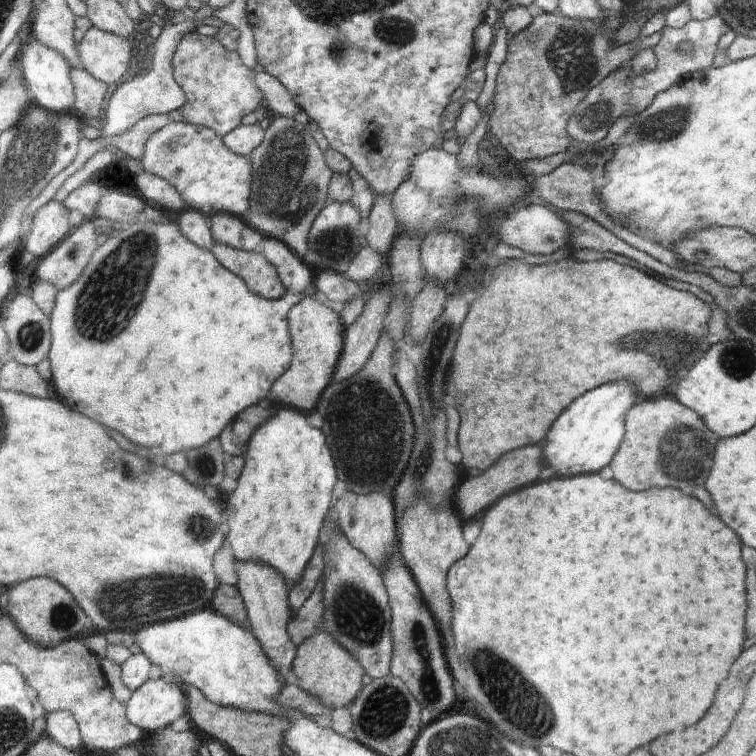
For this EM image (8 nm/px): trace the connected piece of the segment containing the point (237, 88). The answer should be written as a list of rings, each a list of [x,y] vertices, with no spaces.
[[[191,31],[182,40],[175,57],[175,78],[186,92],[188,103],[181,110],[186,123],[213,129],[220,137],[232,133],[238,120],[260,104],[262,92],[254,86],[254,72],[248,70],[236,52],[226,50],[218,38]]]

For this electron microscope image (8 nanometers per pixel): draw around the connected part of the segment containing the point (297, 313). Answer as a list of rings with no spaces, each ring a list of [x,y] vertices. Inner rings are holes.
[[[316,292],[308,293],[305,298],[291,310],[288,316],[290,320],[291,350],[294,357],[291,359],[291,369],[287,371],[276,383],[272,390],[273,402],[288,409],[300,410],[300,413],[308,413],[316,404],[318,398],[322,398],[330,383],[330,378],[336,368],[336,362],[342,351],[342,324],[340,318],[324,304],[324,299]]]

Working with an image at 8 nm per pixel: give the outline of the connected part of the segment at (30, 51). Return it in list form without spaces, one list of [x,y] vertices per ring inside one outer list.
[[[31,36],[23,44],[19,63],[23,68],[29,90],[32,90],[36,102],[42,108],[46,108],[56,115],[70,115],[71,113],[78,115],[76,88],[71,74],[73,66],[60,52],[47,48],[42,42]]]

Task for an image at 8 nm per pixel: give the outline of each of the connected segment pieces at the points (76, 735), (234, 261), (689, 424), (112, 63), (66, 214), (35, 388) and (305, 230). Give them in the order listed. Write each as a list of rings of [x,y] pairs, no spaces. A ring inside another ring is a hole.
[[[72,712],[43,713],[47,717],[48,736],[69,750],[84,751],[87,745],[81,732],[80,722]]]
[[[217,242],[214,255],[250,288],[252,294],[279,300],[286,294],[275,267],[258,251],[242,251]]]
[[[671,394],[658,396],[654,400],[639,402],[628,410],[626,427],[619,452],[609,465],[618,482],[632,486],[632,490],[646,490],[654,480],[654,486],[660,488],[668,484],[680,486],[676,482],[664,482],[664,476],[686,484],[704,484],[714,464],[720,435],[713,432],[691,407],[679,403]]]
[[[93,27],[79,44],[81,62],[90,74],[108,85],[122,85],[132,64],[132,46],[126,37]]]
[[[50,201],[39,209],[27,238],[27,253],[42,258],[62,245],[75,230],[70,214],[71,211],[59,201]]]
[[[13,357],[9,358],[3,367],[1,388],[8,391],[21,391],[42,399],[51,399],[53,392],[52,383],[40,376],[36,365],[21,364]]]
[[[276,117],[276,119],[270,124],[270,127],[266,131],[266,137],[264,141],[256,150],[254,150],[249,156],[252,158],[252,193],[250,199],[250,209],[244,215],[243,219],[248,226],[258,231],[262,236],[266,238],[272,238],[282,242],[296,257],[306,260],[309,250],[309,238],[311,233],[311,227],[316,222],[316,218],[327,206],[327,191],[330,189],[330,183],[334,178],[334,172],[326,164],[326,153],[322,152],[316,143],[316,140],[309,134],[306,129],[306,124],[302,120],[295,121],[292,117]]]

